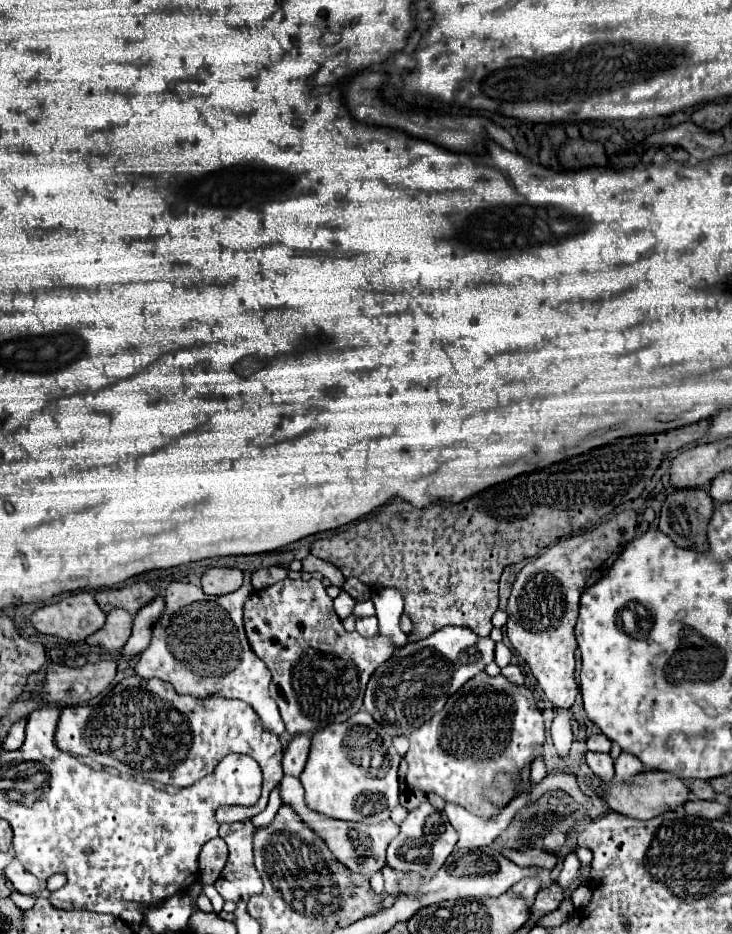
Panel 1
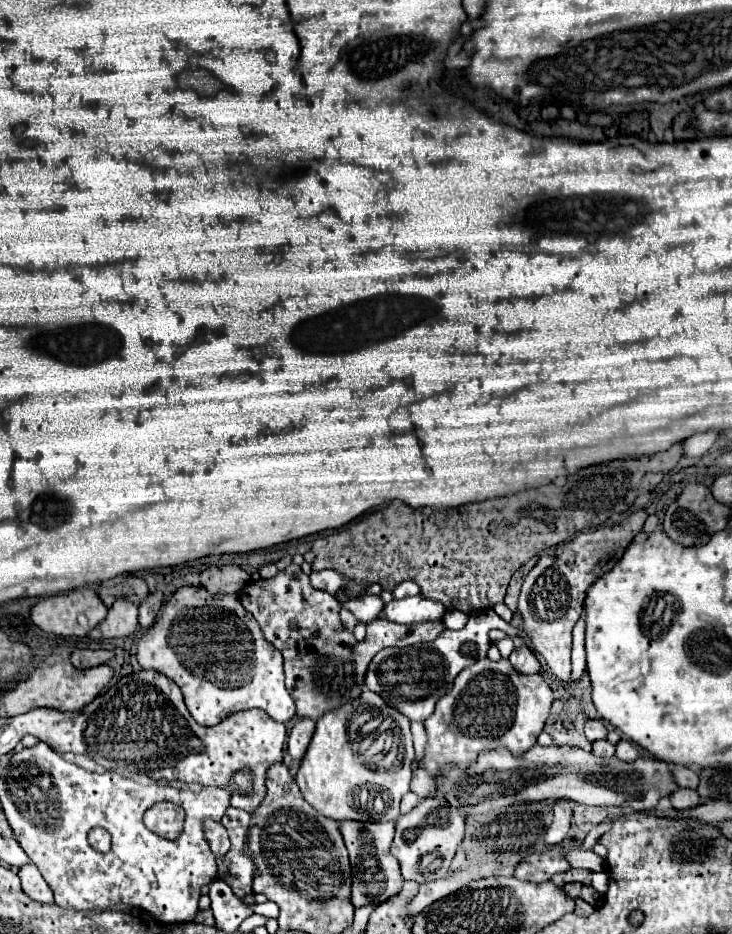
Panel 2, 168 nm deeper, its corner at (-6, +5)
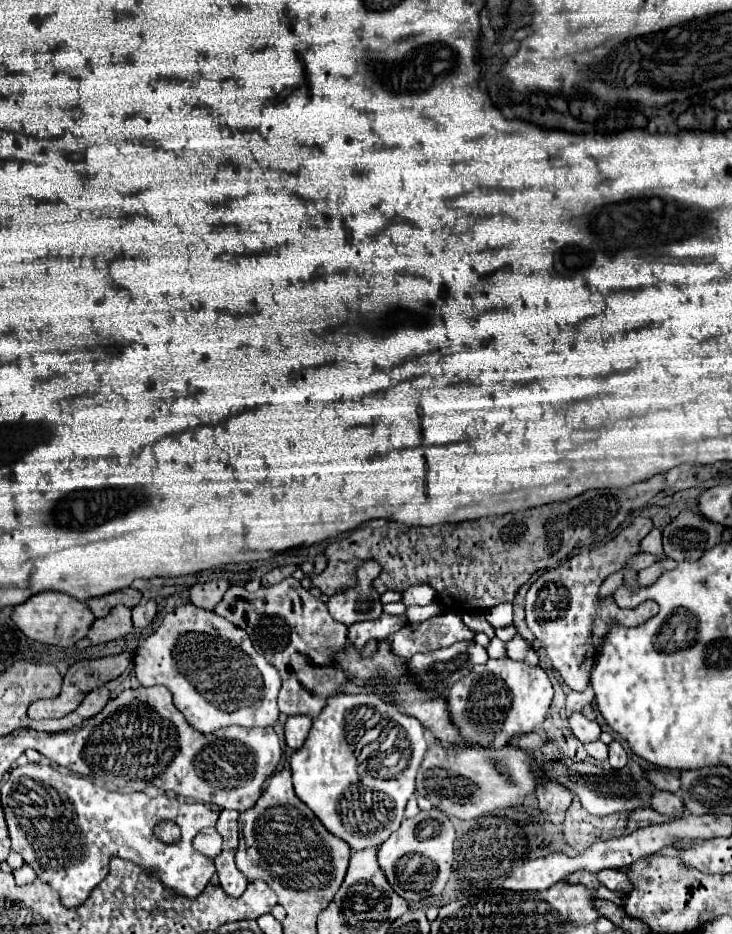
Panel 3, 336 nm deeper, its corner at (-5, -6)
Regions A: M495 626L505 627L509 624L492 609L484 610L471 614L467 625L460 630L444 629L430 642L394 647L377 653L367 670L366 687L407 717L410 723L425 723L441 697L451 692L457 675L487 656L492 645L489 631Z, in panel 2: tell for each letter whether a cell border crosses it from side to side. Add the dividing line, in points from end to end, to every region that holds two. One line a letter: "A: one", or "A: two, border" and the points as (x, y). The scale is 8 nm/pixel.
A: one

